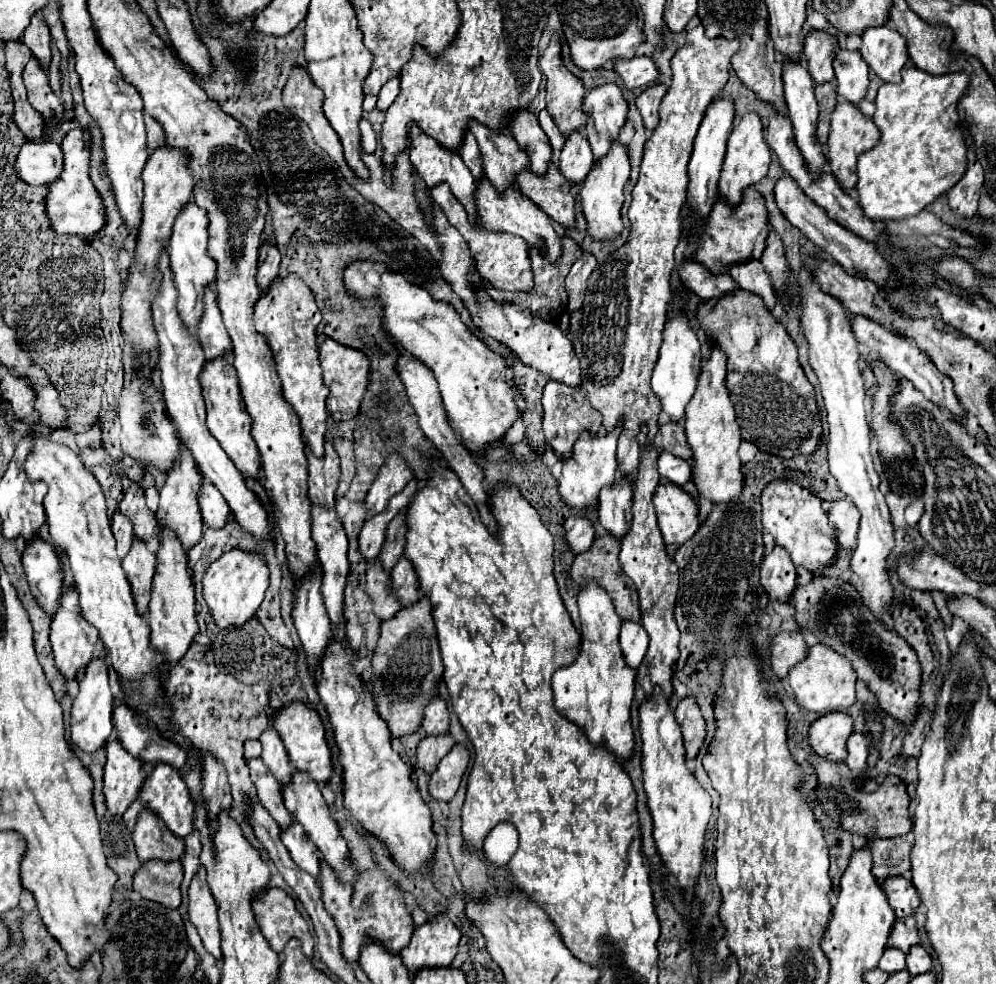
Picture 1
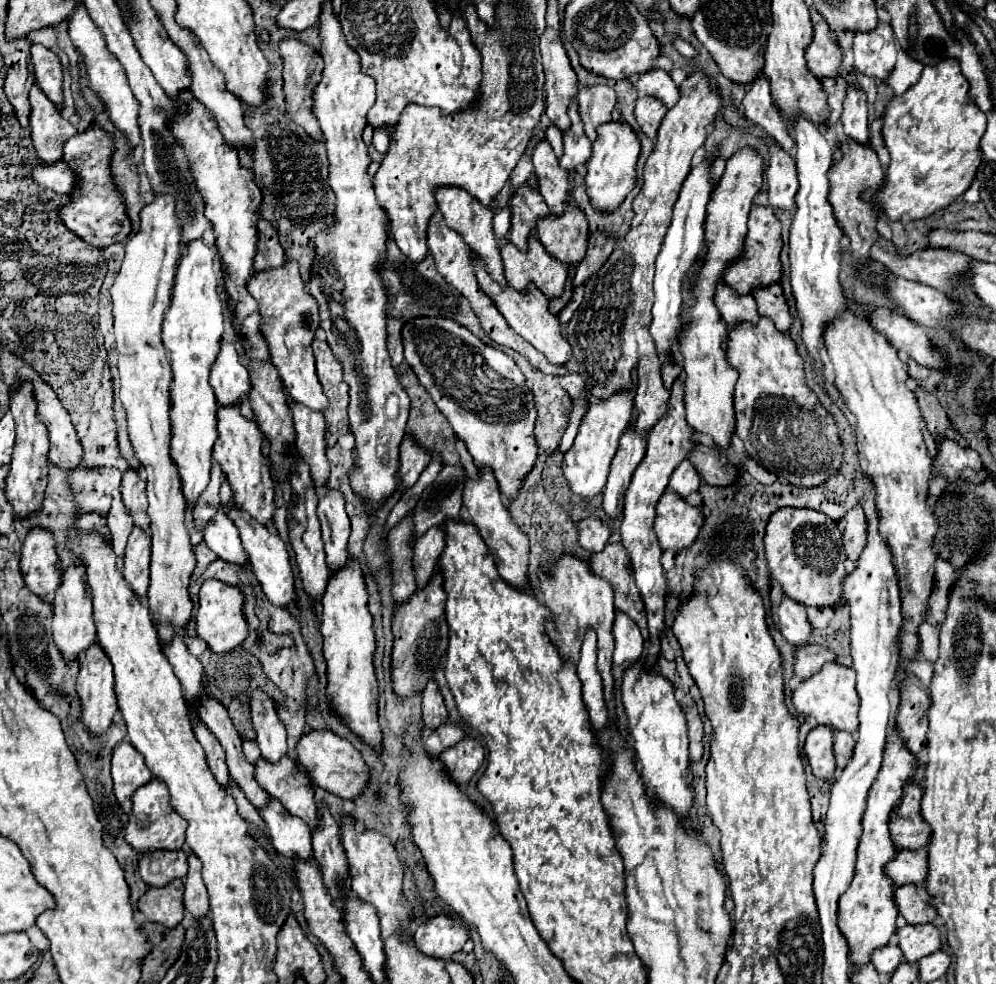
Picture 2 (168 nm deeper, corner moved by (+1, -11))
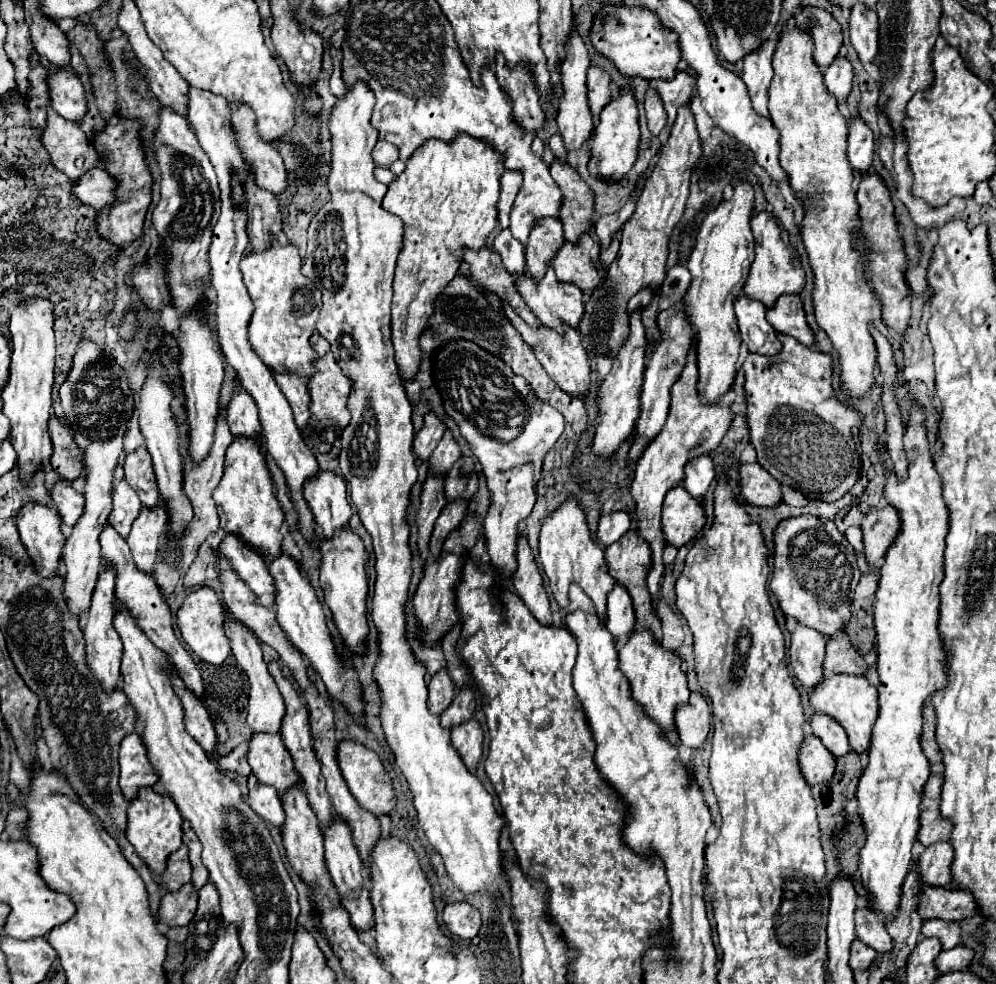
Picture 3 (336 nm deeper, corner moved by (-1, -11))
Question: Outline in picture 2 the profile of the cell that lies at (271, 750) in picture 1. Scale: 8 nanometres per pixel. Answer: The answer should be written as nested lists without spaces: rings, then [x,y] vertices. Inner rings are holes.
[[[262,690],[254,692],[252,722],[256,730],[256,744],[260,746],[262,756],[266,756],[268,762],[278,762],[288,750],[286,730],[276,716],[272,700]]]

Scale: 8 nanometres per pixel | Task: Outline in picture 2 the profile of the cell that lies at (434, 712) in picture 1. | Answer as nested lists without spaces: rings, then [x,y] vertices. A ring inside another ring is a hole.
[[[434,680],[428,682],[422,694],[422,724],[426,730],[436,730],[448,718],[442,694],[438,692],[438,684]]]

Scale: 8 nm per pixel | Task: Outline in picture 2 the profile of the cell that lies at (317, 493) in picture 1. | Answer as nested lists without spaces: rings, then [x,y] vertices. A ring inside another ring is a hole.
[[[296,402],[290,404],[292,416],[294,416],[294,428],[296,428],[296,450],[298,454],[308,462],[312,470],[314,486],[326,486],[330,464],[326,458],[326,422],[324,414],[312,412],[306,406],[300,406]]]

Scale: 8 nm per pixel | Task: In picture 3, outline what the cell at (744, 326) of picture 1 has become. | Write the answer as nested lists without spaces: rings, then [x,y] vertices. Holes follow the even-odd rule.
[[[740,296],[734,308],[736,308],[742,340],[746,342],[748,350],[754,352],[744,362],[744,374],[746,374],[744,390],[746,390],[746,418],[752,434],[750,440],[756,446],[760,466],[766,468],[780,484],[798,490],[810,500],[824,500],[824,502],[840,500],[846,492],[850,492],[850,488],[860,478],[860,468],[862,468],[860,426],[864,418],[860,416],[860,412],[848,408],[846,404],[834,398],[832,356],[812,350],[786,334],[778,334],[780,338],[778,340],[776,330],[766,320],[766,306],[758,300]]]

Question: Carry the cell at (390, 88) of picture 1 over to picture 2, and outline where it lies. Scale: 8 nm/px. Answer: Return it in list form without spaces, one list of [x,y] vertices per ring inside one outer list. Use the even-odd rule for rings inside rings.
[[[378,126],[378,128],[374,130],[374,138],[372,138],[374,148],[376,148],[380,154],[386,154],[384,150],[388,148],[388,142],[390,142],[390,128],[388,128],[388,126]]]

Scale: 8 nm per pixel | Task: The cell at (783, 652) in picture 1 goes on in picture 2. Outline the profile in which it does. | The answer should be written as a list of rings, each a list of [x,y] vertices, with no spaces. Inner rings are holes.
[[[804,644],[804,648],[796,648],[794,652],[794,674],[806,680],[820,672],[820,668],[826,662],[832,662],[834,658],[836,654],[820,644]]]

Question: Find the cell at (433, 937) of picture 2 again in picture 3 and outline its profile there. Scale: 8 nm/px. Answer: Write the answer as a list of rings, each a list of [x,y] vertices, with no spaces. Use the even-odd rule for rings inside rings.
[[[454,902],[444,908],[444,924],[450,930],[450,934],[458,940],[472,940],[480,926],[482,926],[482,916],[480,912],[470,906],[468,902]]]

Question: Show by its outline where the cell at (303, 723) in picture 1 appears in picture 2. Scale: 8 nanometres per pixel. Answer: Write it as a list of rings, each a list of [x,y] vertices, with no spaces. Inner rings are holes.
[[[312,730],[304,734],[296,744],[296,756],[298,764],[310,774],[312,782],[334,796],[350,800],[356,794],[360,794],[360,790],[366,784],[368,770],[362,762],[360,752],[348,740],[336,736],[332,730]]]

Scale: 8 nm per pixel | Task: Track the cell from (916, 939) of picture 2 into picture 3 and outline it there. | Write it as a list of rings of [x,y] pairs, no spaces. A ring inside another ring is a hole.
[[[926,920],[922,926],[922,936],[938,938],[942,942],[942,948],[948,950],[960,944],[960,924],[946,920]]]

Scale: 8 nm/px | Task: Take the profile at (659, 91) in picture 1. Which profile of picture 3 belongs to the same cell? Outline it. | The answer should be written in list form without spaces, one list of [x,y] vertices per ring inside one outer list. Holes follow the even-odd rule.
[[[652,86],[646,92],[644,108],[646,108],[646,118],[648,118],[648,128],[654,136],[658,136],[662,132],[662,128],[666,126],[666,110],[662,106],[662,100],[660,100],[658,92]]]

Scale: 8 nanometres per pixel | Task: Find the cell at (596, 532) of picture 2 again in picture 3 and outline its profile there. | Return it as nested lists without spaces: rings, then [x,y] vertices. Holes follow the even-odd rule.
[[[612,512],[604,514],[600,524],[598,524],[598,538],[604,546],[620,540],[620,536],[630,528],[630,514],[628,512]]]

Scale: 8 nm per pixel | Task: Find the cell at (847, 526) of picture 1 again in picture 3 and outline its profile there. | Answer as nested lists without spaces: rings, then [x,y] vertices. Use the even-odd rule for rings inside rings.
[[[884,508],[884,510],[872,510],[868,516],[864,516],[862,532],[864,532],[864,552],[868,562],[876,562],[886,554],[886,548],[894,542],[894,536],[898,536],[900,520],[896,508]]]

